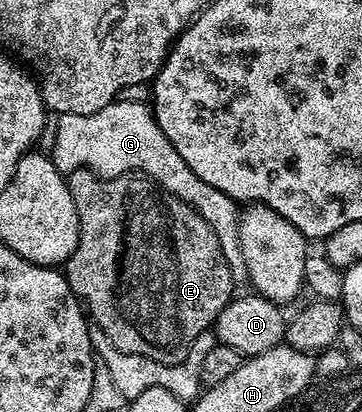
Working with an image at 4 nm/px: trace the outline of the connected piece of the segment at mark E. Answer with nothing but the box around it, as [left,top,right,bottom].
[64,168,236,364]

